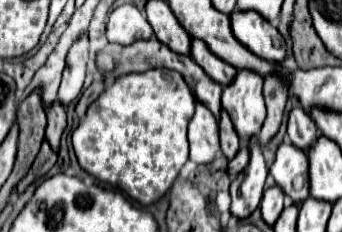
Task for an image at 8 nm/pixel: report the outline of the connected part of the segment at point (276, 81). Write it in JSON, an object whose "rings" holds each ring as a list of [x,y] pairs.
{"rings":[[[268,76],[264,80],[264,100],[266,100],[268,116],[266,116],[266,122],[264,122],[264,126],[258,134],[260,146],[266,146],[278,134],[282,118],[284,118],[288,90],[286,90],[284,82],[278,76]]]}

